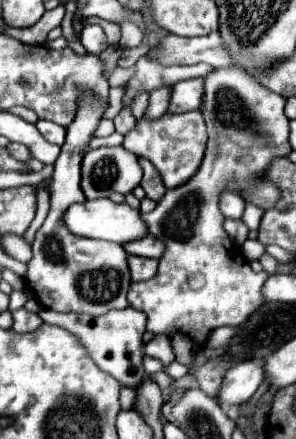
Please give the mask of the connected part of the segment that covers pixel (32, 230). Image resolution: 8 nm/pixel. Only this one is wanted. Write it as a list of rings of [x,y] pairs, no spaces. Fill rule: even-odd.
[[[36,188],[37,192],[37,210],[33,222],[24,233],[23,237],[29,244],[34,240],[37,230],[42,226],[49,212],[49,192],[44,188]]]

